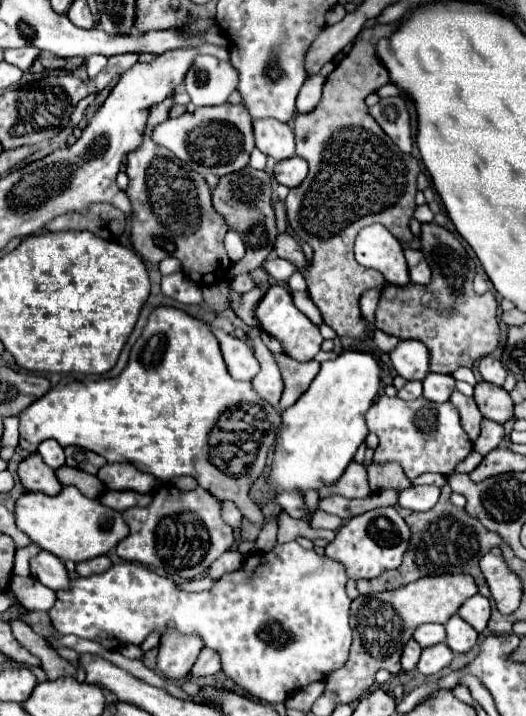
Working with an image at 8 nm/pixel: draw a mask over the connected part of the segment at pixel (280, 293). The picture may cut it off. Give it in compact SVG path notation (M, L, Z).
M273 284L267 294L259 300L257 308L255 308L255 316L259 320L259 326L263 332L271 334L273 338L277 338L285 350L287 356L291 356L297 362L309 362L313 360L313 356L321 350L323 344L323 336L319 332L319 328L293 304L291 292L281 286L281 284Z

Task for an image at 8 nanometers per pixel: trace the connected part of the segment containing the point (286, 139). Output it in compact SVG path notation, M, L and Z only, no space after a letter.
M267 118L267 120L253 120L253 130L255 130L255 146L279 160L287 160L295 156L295 136L289 124L281 124L279 120Z

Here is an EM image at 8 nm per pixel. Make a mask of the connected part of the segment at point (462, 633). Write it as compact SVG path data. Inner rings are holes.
M451 616L449 622L445 624L447 630L447 640L445 644L453 650L453 652L467 652L473 648L473 644L477 642L477 632L461 618L461 616Z

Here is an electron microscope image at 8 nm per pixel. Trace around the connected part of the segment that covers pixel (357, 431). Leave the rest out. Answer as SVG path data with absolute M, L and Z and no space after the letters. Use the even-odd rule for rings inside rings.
M343 352L335 362L323 362L319 374L311 382L309 390L287 410L281 412L281 424L275 434L275 452L271 472L267 476L267 486L275 492L297 490L305 494L307 490L321 490L323 486L335 484L349 462L353 460L357 448L369 434L365 414L369 406L375 402L379 390L379 374L381 368L377 360L369 352Z

